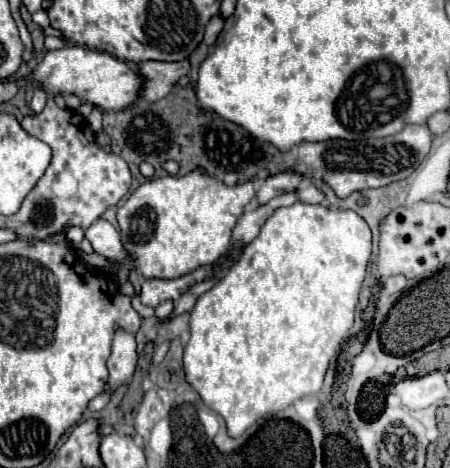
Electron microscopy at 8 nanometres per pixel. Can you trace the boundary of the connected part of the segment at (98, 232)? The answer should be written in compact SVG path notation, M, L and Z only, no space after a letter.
M98 218L86 230L86 238L90 240L96 254L102 254L106 258L114 258L120 262L128 262L128 254L124 252L122 242L120 242L120 232L104 218Z

